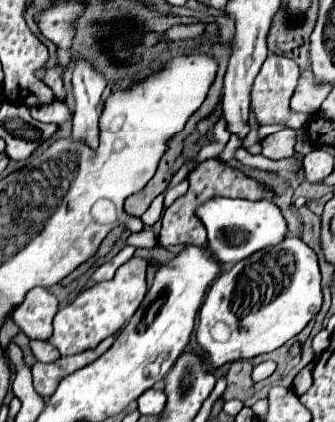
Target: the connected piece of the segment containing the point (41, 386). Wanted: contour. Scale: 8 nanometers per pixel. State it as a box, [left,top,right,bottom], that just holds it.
[33,336,113,398]

